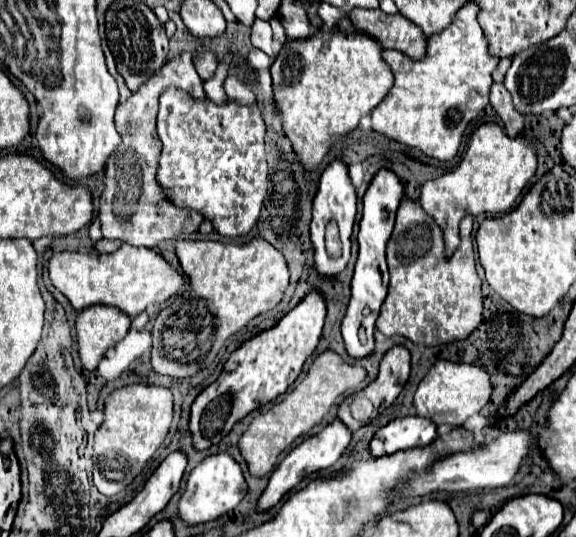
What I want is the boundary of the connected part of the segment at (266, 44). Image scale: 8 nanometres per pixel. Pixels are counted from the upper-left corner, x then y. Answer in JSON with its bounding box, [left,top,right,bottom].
[252,19,272,55]

